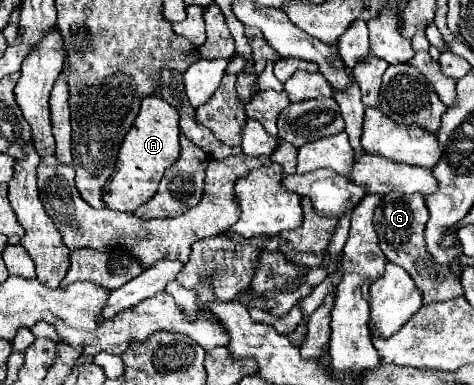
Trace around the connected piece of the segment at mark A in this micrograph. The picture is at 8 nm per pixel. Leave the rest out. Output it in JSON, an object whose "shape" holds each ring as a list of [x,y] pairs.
{"shape":[[[146,96],[140,104],[140,112],[132,128],[124,136],[124,142],[118,154],[116,172],[104,186],[102,198],[106,206],[112,210],[134,212],[140,204],[148,202],[154,196],[164,170],[178,160],[178,154],[180,154],[178,136],[180,136],[178,110],[174,110],[174,106],[170,106],[158,96]]]}

